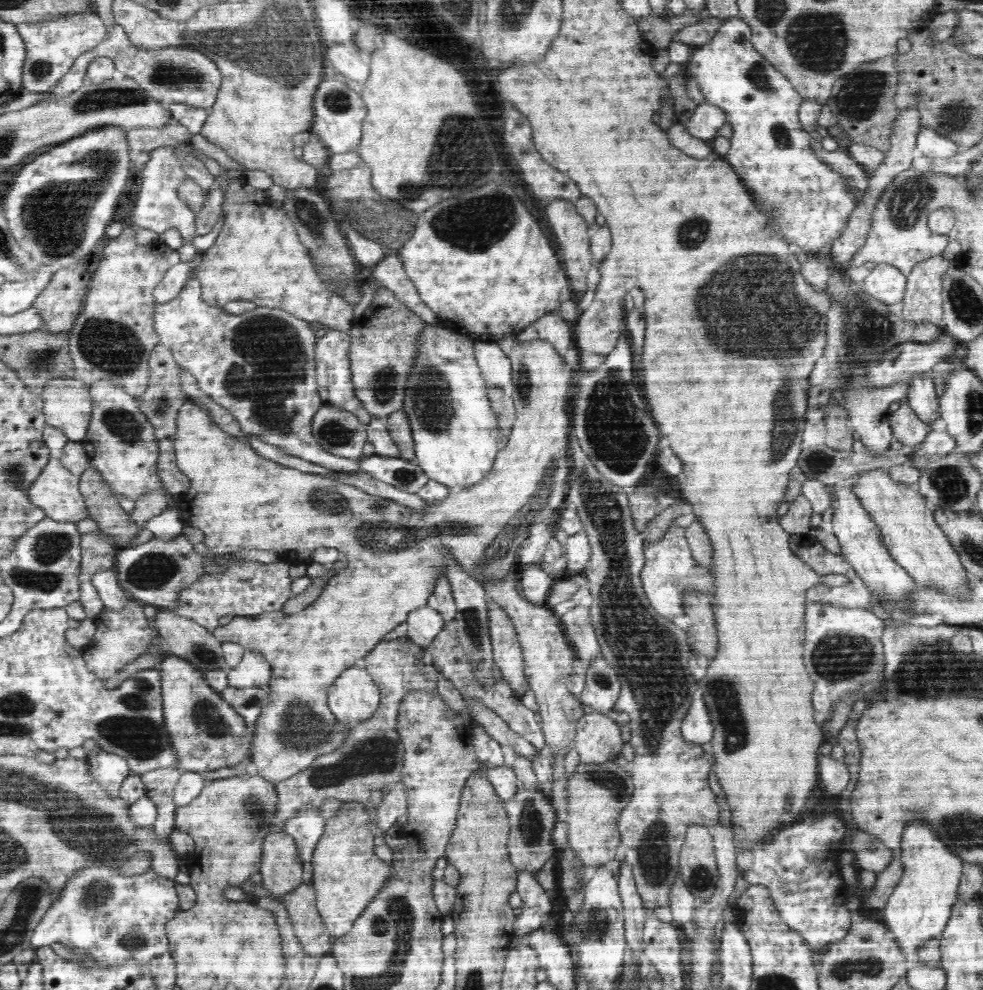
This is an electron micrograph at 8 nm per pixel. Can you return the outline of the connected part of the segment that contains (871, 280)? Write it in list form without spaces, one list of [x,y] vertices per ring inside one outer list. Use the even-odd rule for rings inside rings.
[[[880,264],[870,270],[869,274],[862,285],[870,297],[887,305],[904,299],[907,277],[900,269],[890,264]]]

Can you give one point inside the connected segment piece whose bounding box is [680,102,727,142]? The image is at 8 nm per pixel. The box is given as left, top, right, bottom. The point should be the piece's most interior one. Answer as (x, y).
(707, 119)

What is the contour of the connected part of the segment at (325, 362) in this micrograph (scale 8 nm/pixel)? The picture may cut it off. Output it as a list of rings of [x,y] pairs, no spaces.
[[[337,329],[327,331],[323,337],[318,338],[315,348],[316,356],[316,382],[320,398],[325,404],[339,406],[352,414],[355,414],[362,423],[368,424],[374,415],[370,414],[362,402],[356,397],[354,385],[352,384],[351,363],[349,360],[350,335]]]

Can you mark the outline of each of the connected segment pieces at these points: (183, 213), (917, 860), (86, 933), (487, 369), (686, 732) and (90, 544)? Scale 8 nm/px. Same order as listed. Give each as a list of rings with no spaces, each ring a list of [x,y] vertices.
[[[189,142],[184,145],[161,146],[154,149],[150,153],[150,159],[141,166],[140,176],[142,183],[140,191],[137,194],[135,207],[131,211],[130,219],[126,224],[134,227],[152,230],[156,233],[164,233],[166,230],[178,230],[183,237],[183,246],[178,248],[181,262],[190,263],[198,258],[201,253],[194,246],[196,214],[192,213],[190,207],[178,195],[178,186],[182,184],[182,180],[187,174],[182,165],[178,154],[187,154],[200,159],[198,153],[194,154],[194,147]]]
[[[912,820],[904,827],[900,848],[899,861],[904,866],[904,872],[885,904],[884,924],[906,956],[913,952],[917,954],[918,947],[930,938],[940,937],[957,901],[965,862],[946,848],[938,834],[922,820]]]
[[[120,865],[85,866],[69,878],[57,901],[52,903],[34,929],[31,946],[37,949],[59,942],[66,948],[74,950],[72,956],[86,954],[86,956],[92,956],[95,962],[107,964],[107,966],[118,966],[126,960],[147,964],[153,958],[168,951],[169,941],[165,933],[165,926],[180,910],[174,879],[160,877],[156,872],[149,870],[139,875],[122,875],[118,870],[120,870]]]
[[[475,341],[474,357],[478,362],[482,376],[488,388],[505,389],[510,384],[510,360],[503,354],[500,345],[495,342]]]
[[[694,700],[681,725],[682,737],[690,743],[708,746],[713,740],[714,726],[704,700]]]
[[[100,529],[81,534],[82,556],[78,575],[80,585],[90,581],[96,572],[114,568],[119,548],[110,543],[103,537]]]

